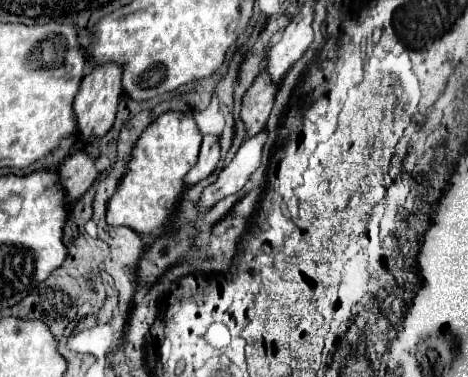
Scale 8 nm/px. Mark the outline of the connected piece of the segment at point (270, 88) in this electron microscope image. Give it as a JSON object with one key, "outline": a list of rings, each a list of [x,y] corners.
{"outline":[[[264,70],[258,74],[254,84],[248,88],[242,110],[240,110],[240,118],[246,126],[246,136],[256,136],[258,132],[266,128],[266,120],[274,106],[276,90],[278,86],[268,82],[268,76],[264,74]]]}

